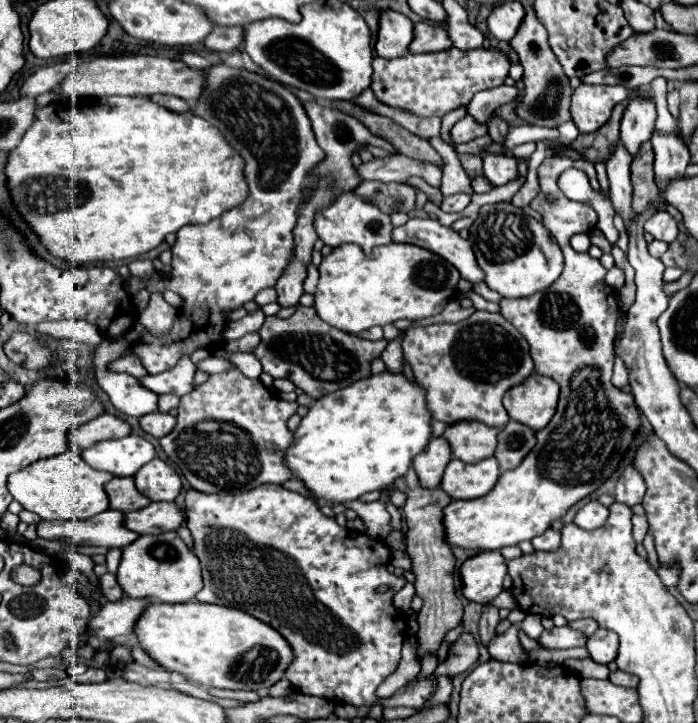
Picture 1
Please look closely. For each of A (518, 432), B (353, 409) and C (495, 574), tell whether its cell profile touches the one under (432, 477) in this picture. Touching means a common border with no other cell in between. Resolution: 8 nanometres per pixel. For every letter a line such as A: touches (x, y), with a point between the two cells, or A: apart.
A: apart
B: touches (420, 452)
C: apart

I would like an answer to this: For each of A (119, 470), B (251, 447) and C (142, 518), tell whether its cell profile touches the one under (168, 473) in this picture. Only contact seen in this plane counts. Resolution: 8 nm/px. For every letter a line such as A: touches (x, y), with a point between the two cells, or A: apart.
A: touches (144, 464)
B: touches (175, 468)
C: touches (162, 501)

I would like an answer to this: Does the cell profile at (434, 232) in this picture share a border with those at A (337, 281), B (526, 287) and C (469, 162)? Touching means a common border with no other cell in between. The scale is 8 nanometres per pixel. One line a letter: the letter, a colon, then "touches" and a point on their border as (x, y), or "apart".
A: touches (431, 252)
B: touches (476, 260)
C: apart

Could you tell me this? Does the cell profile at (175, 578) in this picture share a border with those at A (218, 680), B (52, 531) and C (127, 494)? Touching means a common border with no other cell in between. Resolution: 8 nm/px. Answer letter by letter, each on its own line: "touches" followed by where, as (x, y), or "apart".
A: touches (172, 603)
B: touches (130, 542)
C: apart

